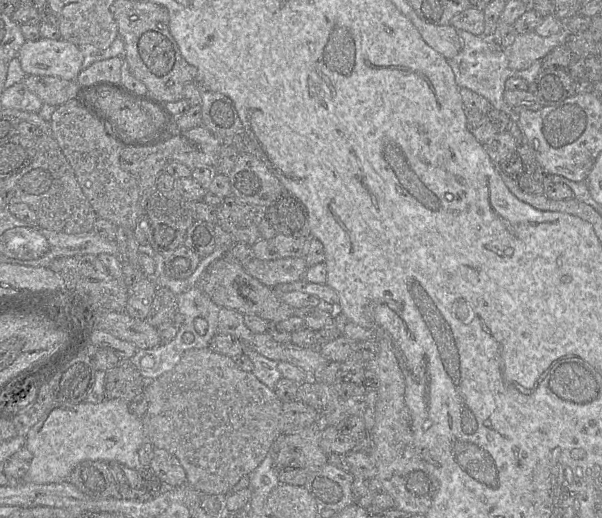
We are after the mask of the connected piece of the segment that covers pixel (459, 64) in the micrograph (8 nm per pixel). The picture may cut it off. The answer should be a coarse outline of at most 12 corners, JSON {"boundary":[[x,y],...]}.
{"boundary":[[457,30],[461,48],[448,59],[456,84],[515,119],[505,82],[531,83],[542,69],[523,70],[490,38]]}

